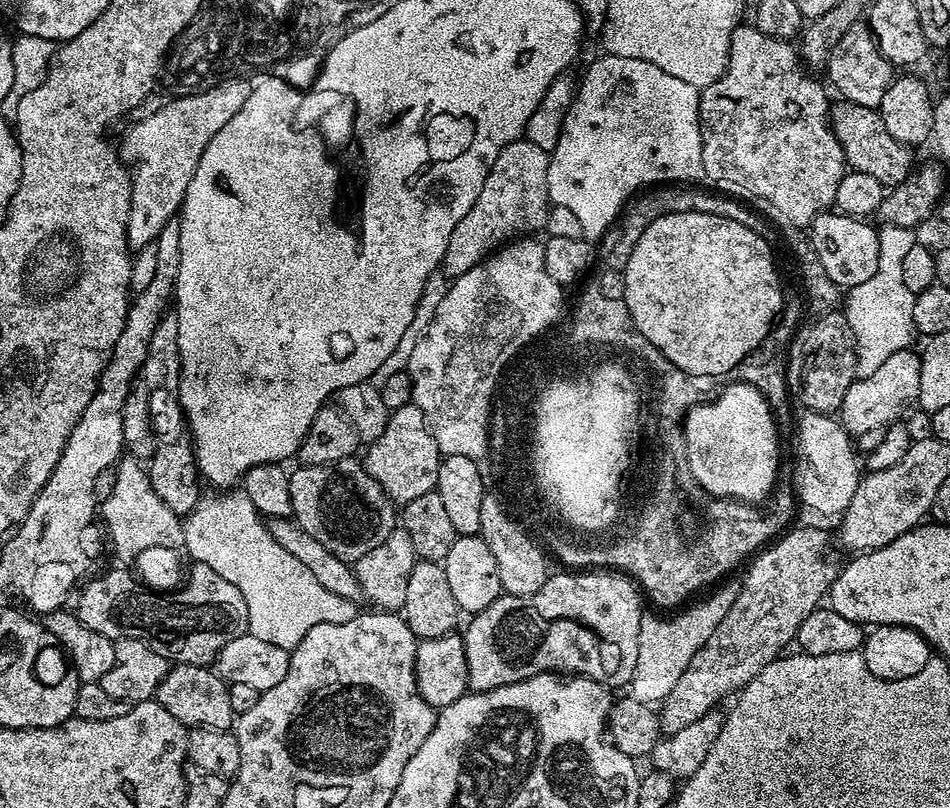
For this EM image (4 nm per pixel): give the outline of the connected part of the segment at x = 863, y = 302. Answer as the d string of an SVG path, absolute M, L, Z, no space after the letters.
M889 224L879 229L880 237L878 238L878 270L862 282L862 286L854 286L847 289L848 308L846 315L848 325L852 327L852 333L856 339L856 375L857 377L869 376L890 358L890 354L898 354L898 350L909 347L913 342L914 329L912 327L912 311L914 302L912 301L913 292L906 290L906 282L902 282L902 262L907 252L918 242L918 236L913 229L903 228Z

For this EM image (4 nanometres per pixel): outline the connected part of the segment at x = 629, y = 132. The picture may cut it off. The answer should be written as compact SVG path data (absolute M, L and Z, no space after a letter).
M600 54L585 70L580 84L578 80L558 142L549 155L546 174L549 201L566 206L566 210L577 216L585 240L599 241L615 224L630 197L645 186L705 179L700 139L700 93L701 89L690 86L690 82L682 82L682 78L666 74L666 70L654 66L654 62L642 62L642 58Z

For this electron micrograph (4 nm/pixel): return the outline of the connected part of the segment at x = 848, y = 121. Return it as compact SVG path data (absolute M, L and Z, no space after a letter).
M841 99L839 103L831 105L830 123L838 146L842 148L845 165L851 171L878 178L878 182L885 186L902 183L914 170L913 149L898 143L894 138L890 138L890 134L886 134L886 126L882 126L877 109L858 106L845 99Z

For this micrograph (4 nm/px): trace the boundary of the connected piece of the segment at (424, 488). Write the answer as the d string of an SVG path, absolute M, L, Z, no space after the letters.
M416 404L393 409L386 422L386 430L378 434L375 442L367 445L366 451L368 453L362 456L364 469L368 471L370 478L374 478L374 482L380 484L388 499L395 505L406 505L414 498L435 489L442 457L437 442L424 421L424 415Z

